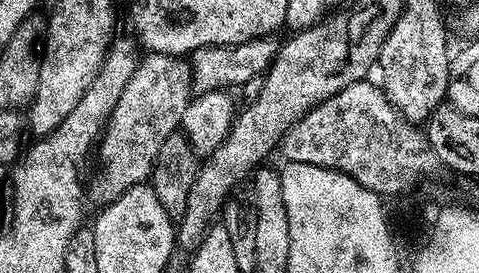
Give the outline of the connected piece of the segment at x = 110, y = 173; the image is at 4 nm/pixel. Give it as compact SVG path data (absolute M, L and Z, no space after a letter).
M151 51L137 60L136 70L122 87L108 124L102 130L105 202L121 197L131 185L149 180L162 143L181 128L184 112L193 96L192 73L185 60Z

